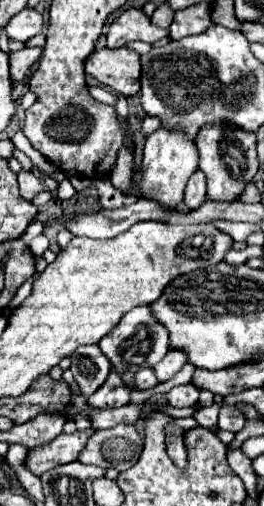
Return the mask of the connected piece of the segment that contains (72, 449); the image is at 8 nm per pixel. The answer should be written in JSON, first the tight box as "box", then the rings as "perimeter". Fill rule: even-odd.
{"box":[24,428,94,476],"perimeter":[[[88,428],[84,432],[74,432],[74,434],[60,434],[54,440],[50,440],[44,446],[38,446],[34,450],[30,450],[26,454],[24,466],[40,476],[46,470],[52,470],[58,464],[66,464],[66,462],[74,462],[80,454],[80,450],[86,446],[86,438],[92,434],[94,430]]]}

